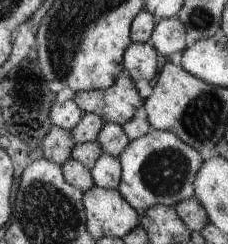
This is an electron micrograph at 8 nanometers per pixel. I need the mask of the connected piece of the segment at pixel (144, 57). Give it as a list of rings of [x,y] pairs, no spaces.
[[[132,41],[123,54],[123,65],[133,81],[141,78],[151,81],[159,71],[157,50],[149,42]]]

